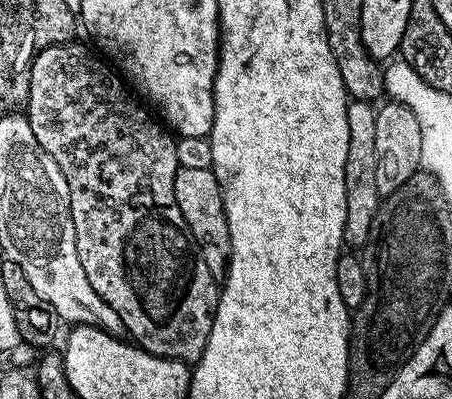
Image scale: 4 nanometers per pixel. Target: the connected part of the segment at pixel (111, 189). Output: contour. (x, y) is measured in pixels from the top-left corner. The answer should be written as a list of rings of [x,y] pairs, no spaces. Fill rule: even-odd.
[[[76,44],[48,46],[46,50],[40,51],[34,57],[30,68],[30,100],[26,102],[24,109],[30,118],[32,135],[36,135],[40,147],[44,147],[44,151],[48,151],[48,155],[52,155],[52,159],[56,159],[56,167],[60,167],[60,171],[68,183],[70,210],[72,211],[72,223],[76,227],[76,251],[80,255],[80,267],[84,267],[84,275],[88,275],[88,283],[92,283],[92,291],[96,291],[96,295],[100,295],[104,299],[104,303],[108,303],[108,307],[112,307],[112,311],[116,311],[116,315],[120,315],[126,333],[139,349],[148,351],[157,357],[171,357],[177,361],[196,363],[204,355],[208,335],[212,335],[214,309],[218,305],[220,285],[212,275],[212,271],[208,271],[208,267],[204,263],[204,255],[200,255],[198,245],[188,231],[188,223],[184,223],[184,215],[180,215],[180,207],[176,207],[174,180],[180,166],[176,159],[175,138],[157,120],[154,122],[150,118],[151,110],[145,104],[137,105],[130,98],[131,90],[124,84],[123,78],[101,56],[94,57],[95,50],[93,48],[91,48],[92,50],[85,49],[84,46]]]

